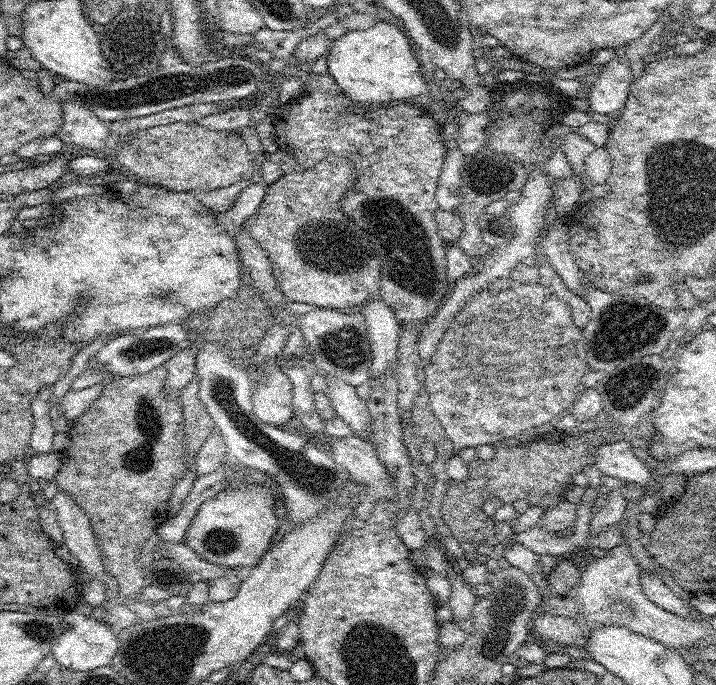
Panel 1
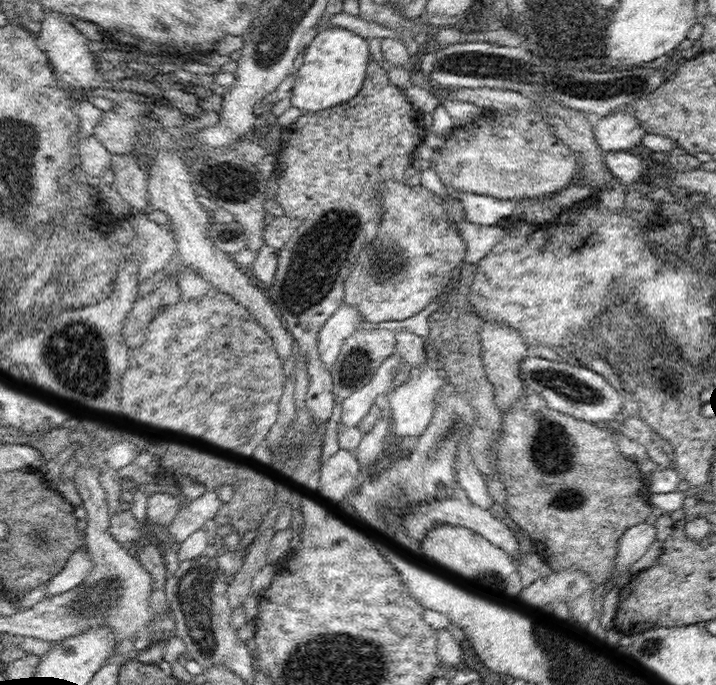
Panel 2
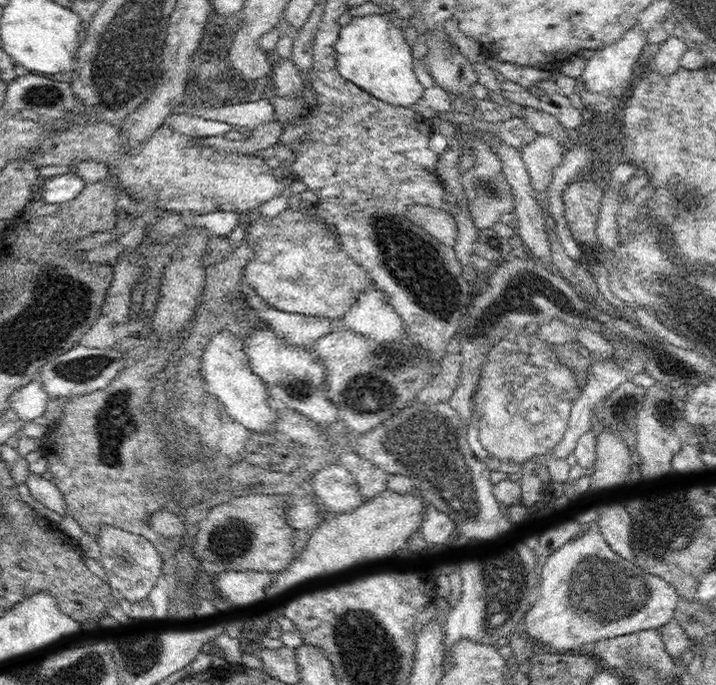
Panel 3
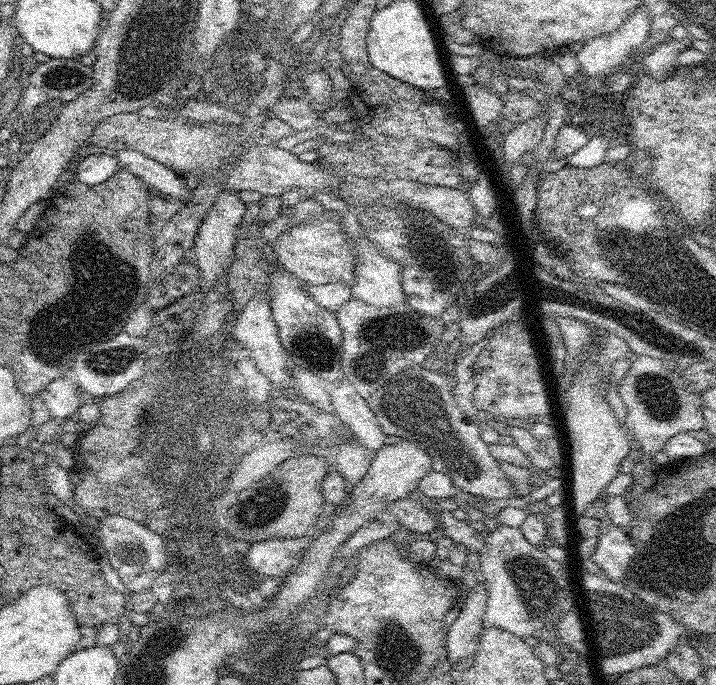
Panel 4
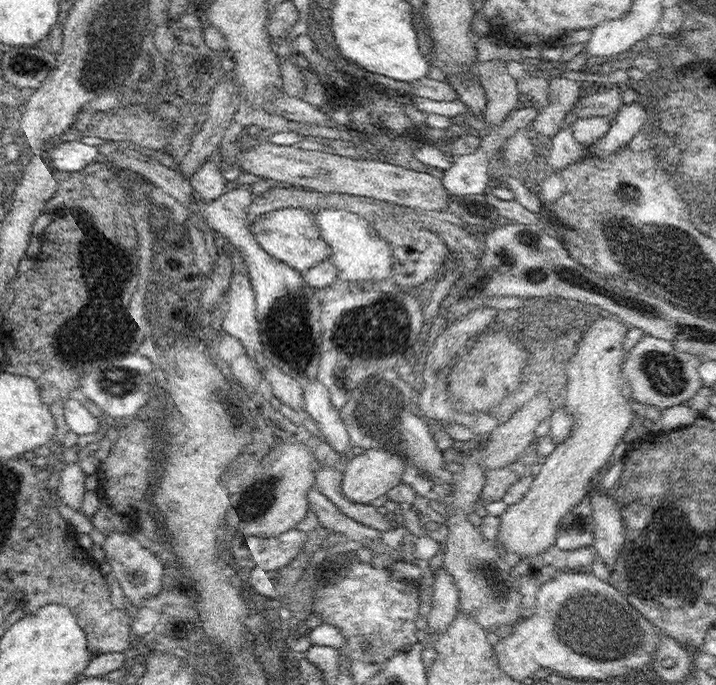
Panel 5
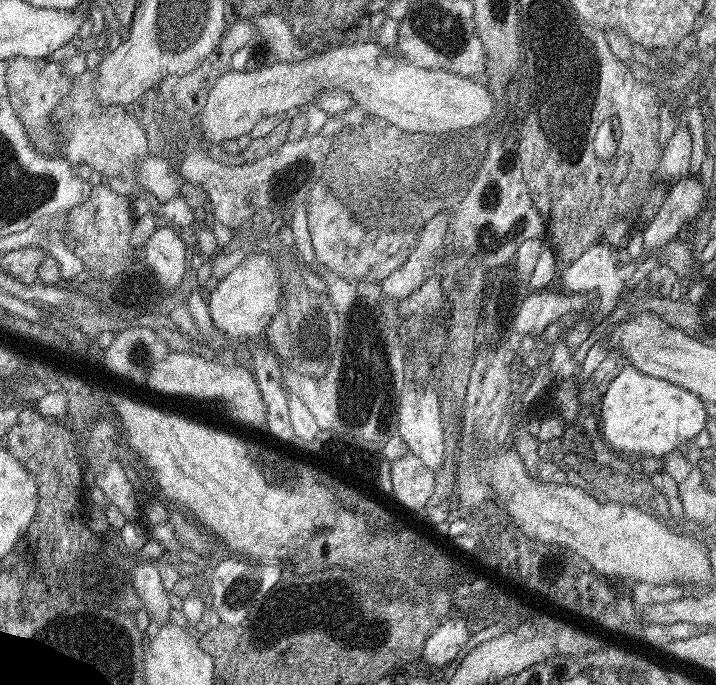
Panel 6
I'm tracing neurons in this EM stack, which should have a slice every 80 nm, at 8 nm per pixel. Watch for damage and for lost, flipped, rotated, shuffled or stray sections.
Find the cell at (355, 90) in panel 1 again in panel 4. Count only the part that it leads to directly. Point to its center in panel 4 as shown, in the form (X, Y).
(405, 39)

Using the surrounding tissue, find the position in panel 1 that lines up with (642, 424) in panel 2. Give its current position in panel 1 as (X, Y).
(72, 376)

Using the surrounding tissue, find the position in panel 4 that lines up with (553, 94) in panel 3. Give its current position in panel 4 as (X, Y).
(544, 87)

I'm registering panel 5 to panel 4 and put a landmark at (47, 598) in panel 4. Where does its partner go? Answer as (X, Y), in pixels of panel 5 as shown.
(52, 619)

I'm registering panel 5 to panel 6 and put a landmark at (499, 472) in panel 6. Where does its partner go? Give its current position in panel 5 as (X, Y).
(305, 145)

